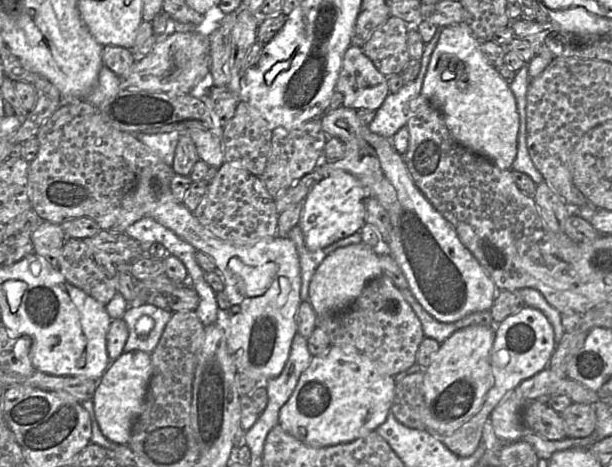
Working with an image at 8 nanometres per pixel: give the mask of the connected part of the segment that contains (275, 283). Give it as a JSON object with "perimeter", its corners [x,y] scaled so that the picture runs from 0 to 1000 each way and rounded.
{"perimeter":[[[255,394],[255,428],[237,463],[250,465],[350,557],[374,645],[374,696],[366,711],[387,794],[423,818],[456,805],[487,711],[485,666],[493,647],[489,546],[475,510],[449,503],[400,527],[364,516],[335,490],[317,456],[284,424],[273,394]]]}

